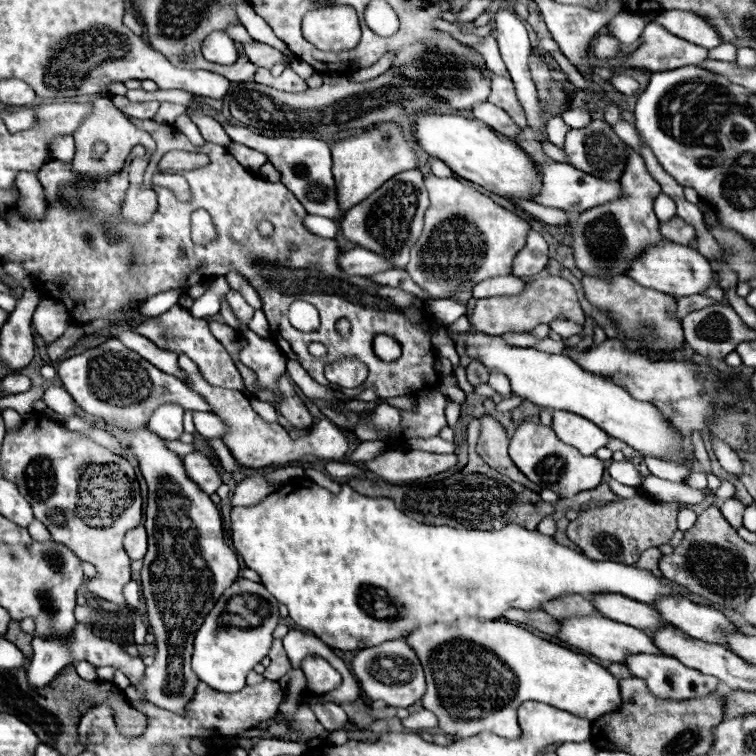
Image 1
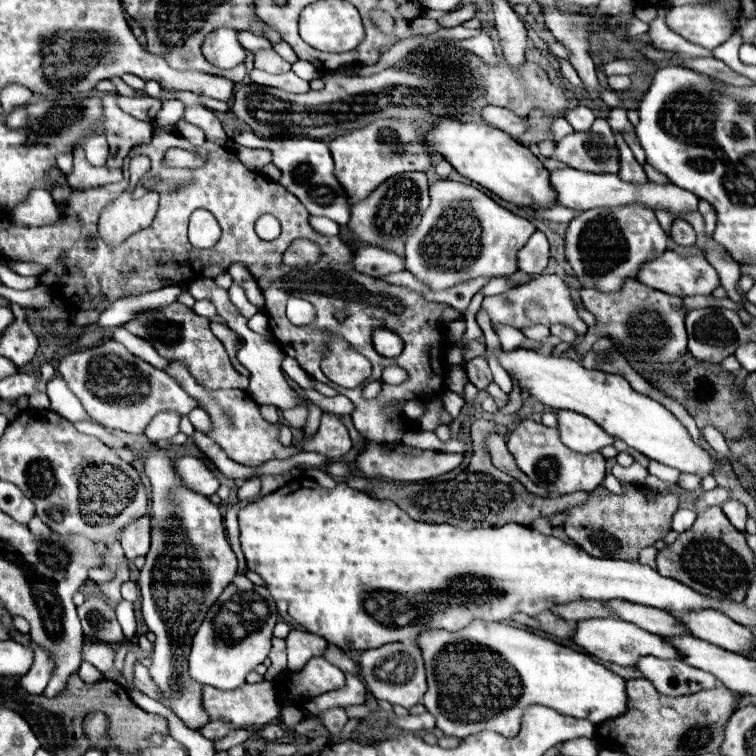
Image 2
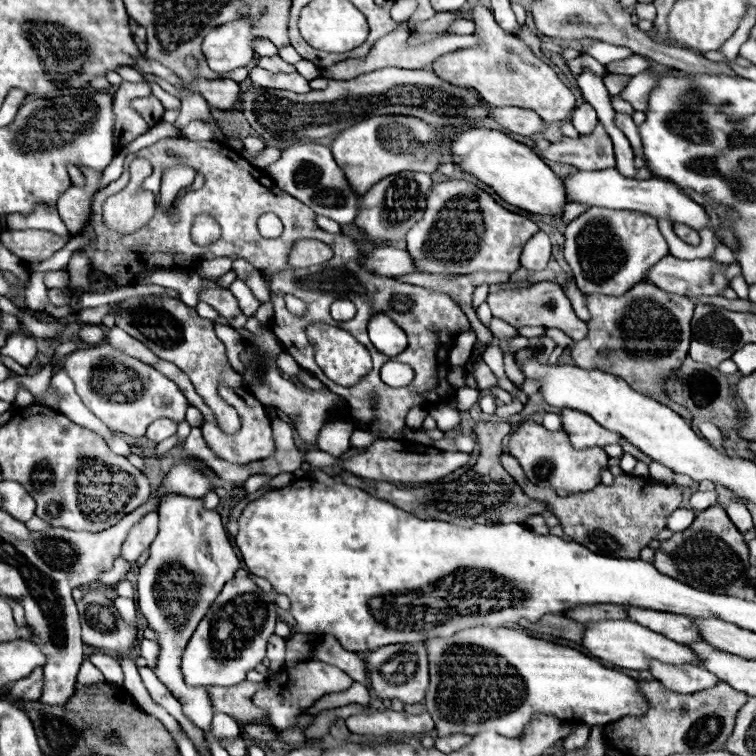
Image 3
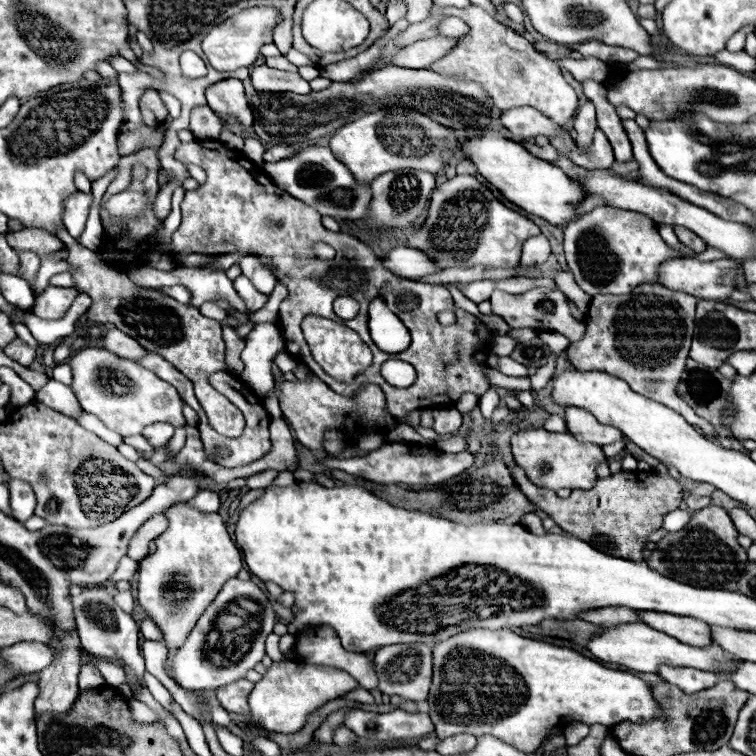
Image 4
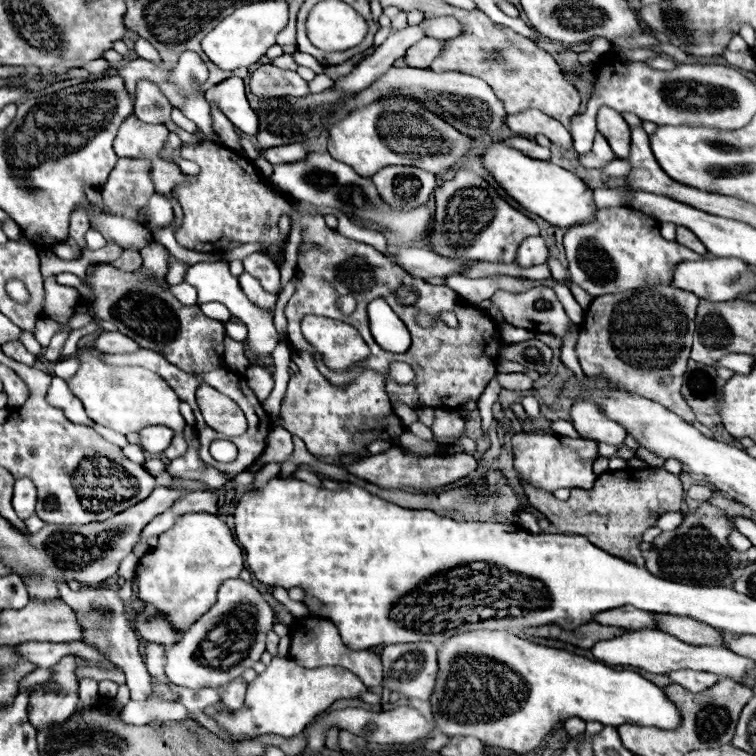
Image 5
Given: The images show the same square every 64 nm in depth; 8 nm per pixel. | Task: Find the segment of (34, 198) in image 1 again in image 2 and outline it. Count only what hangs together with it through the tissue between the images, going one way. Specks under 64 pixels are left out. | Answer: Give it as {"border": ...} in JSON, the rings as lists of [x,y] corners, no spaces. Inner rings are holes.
{"border":[[[34,190],[28,196],[28,202],[24,206],[16,208],[12,214],[14,224],[24,226],[52,226],[60,220],[60,210],[56,208],[50,194],[44,194],[42,190]]]}

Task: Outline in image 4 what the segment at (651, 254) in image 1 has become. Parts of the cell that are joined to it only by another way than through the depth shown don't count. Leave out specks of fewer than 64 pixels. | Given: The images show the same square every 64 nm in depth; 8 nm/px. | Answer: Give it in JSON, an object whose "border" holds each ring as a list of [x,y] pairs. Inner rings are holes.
{"border":[[[676,258],[668,260],[660,266],[660,284],[670,290],[688,292],[696,298],[706,300],[726,300],[736,290],[736,274],[738,274],[740,262],[736,260],[712,260],[712,262],[700,262],[696,258]]]}

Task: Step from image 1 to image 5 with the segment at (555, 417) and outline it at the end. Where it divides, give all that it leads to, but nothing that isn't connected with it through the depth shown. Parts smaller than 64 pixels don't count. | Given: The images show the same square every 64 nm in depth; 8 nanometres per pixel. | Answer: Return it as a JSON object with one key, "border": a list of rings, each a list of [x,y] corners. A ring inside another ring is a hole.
{"border":[[[576,402],[570,410],[570,416],[582,438],[614,446],[622,444],[626,438],[626,430],[616,420],[610,420],[594,402]]]}

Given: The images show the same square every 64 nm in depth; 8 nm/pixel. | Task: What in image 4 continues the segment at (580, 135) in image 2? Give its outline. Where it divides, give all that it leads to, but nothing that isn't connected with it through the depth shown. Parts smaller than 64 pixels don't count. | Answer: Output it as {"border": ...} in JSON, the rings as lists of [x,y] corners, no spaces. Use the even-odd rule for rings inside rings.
{"border":[[[596,130],[592,146],[588,146],[588,150],[578,150],[578,146],[572,146],[568,156],[574,164],[578,164],[586,170],[606,170],[614,164],[612,146],[602,130]],[[520,142],[532,156],[536,156],[536,158],[540,158],[540,160],[548,160],[548,162],[552,162],[552,160],[556,160],[558,158],[558,154],[556,154],[556,150],[552,148],[552,146],[536,146],[536,144],[532,144],[532,142]]]}

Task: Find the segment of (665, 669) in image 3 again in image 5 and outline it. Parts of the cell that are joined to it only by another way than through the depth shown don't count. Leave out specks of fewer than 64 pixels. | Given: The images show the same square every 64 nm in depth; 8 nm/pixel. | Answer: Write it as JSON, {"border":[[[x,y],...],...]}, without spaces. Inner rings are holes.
{"border":[[[676,670],[668,676],[674,684],[680,684],[690,692],[702,692],[702,690],[712,688],[716,682],[720,682],[716,674],[704,674],[704,672],[694,672],[694,670]]]}

